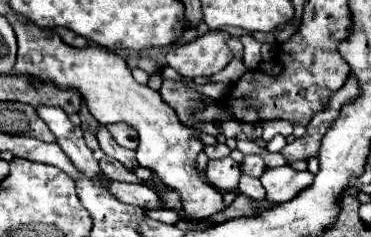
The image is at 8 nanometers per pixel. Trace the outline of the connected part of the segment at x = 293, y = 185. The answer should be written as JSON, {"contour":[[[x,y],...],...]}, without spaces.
{"contour":[[[276,167],[276,169],[266,169],[260,177],[262,187],[266,189],[266,201],[270,203],[284,203],[296,197],[302,189],[306,189],[312,181],[314,175],[308,171],[294,171],[292,167]]]}

